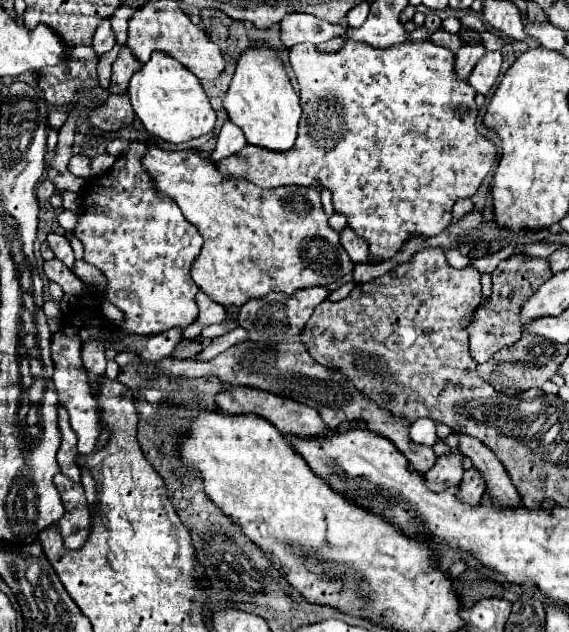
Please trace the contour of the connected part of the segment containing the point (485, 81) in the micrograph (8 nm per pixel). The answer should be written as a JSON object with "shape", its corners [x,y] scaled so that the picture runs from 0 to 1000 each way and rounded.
{"shape":[[[854,82],[851,92],[840,95],[830,117],[822,120],[826,136],[833,136],[833,142],[844,149],[858,149],[861,139],[868,136],[872,123],[879,120],[879,101],[882,101],[879,82]]]}

